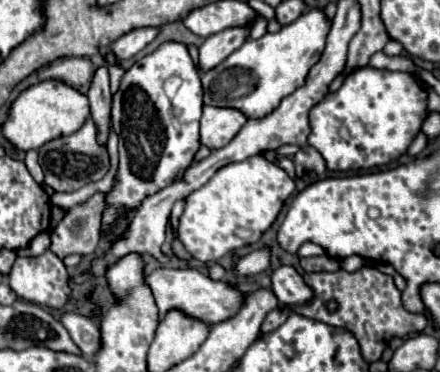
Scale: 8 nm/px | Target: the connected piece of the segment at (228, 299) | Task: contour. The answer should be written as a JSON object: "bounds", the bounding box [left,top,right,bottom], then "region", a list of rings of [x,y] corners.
{"bounds":[146,269,242,325],"region":[[[156,269],[146,277],[146,285],[150,287],[154,301],[158,305],[158,319],[162,321],[168,311],[178,309],[188,317],[194,317],[198,321],[204,321],[208,325],[220,323],[242,307],[242,295],[236,287],[226,285],[226,281],[214,281],[208,275],[202,275],[196,269]]]}

